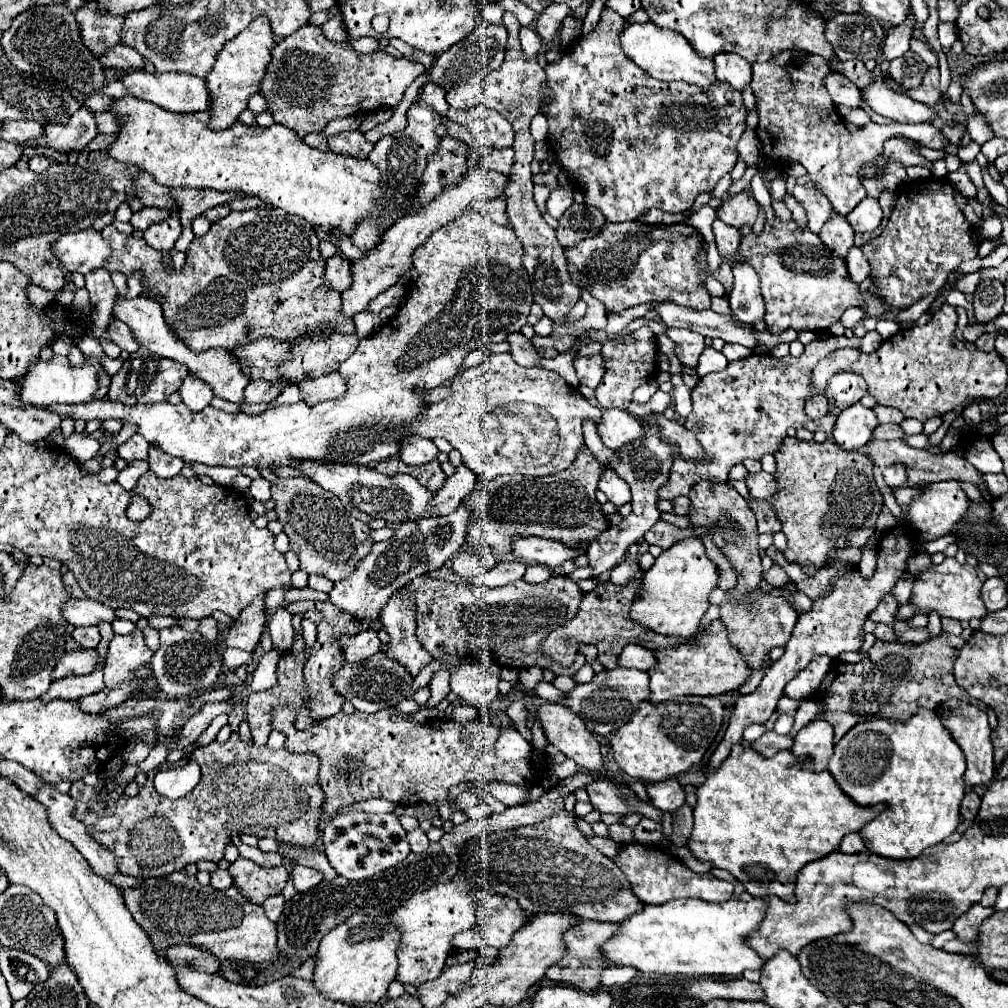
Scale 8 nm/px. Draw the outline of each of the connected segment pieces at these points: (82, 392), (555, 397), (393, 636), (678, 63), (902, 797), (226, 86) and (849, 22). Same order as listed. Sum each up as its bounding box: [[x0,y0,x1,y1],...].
[[20,336,104,406],[412,354,602,482],[380,588,432,676],[620,22,716,88],[828,708,966,860],[206,16,276,130],[826,12,886,60]]

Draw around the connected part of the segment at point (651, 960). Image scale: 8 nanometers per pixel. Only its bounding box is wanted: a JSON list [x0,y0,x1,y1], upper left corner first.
[604,898,766,978]

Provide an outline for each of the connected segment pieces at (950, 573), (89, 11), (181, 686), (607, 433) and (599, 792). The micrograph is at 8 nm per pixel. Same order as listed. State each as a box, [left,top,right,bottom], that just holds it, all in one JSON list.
[[910,558,990,620],[74,2,126,58],[152,626,222,696],[598,408,644,450],[586,780,662,822]]

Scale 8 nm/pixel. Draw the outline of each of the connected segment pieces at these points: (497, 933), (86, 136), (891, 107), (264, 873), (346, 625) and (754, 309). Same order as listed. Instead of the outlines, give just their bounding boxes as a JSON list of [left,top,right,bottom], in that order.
[[454,890,530,950],[30,106,98,152],[862,82,938,124],[228,856,290,904],[286,600,360,720],[728,262,766,324]]

